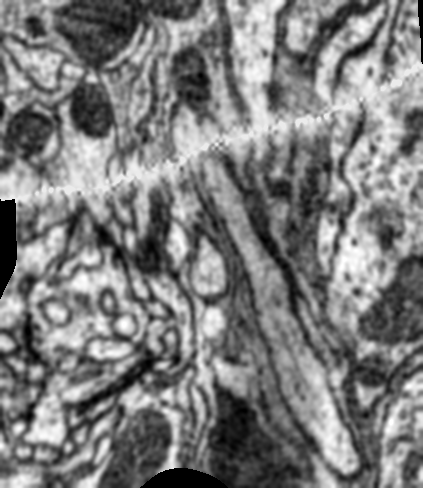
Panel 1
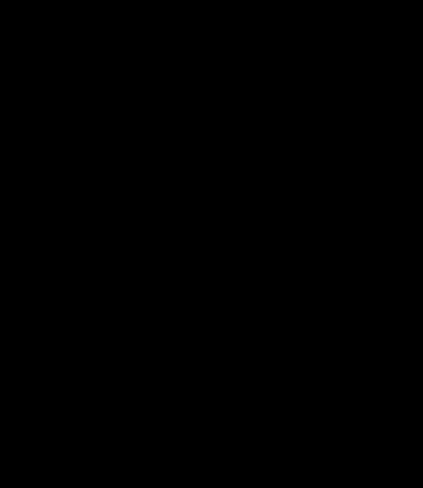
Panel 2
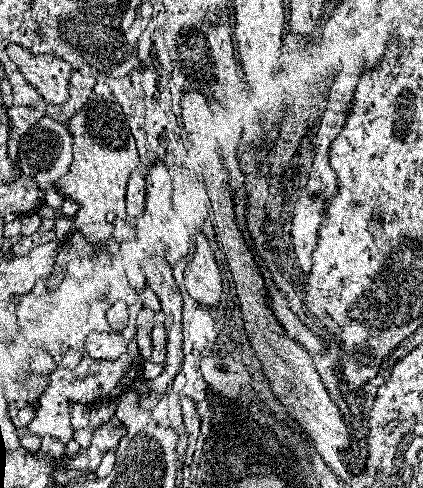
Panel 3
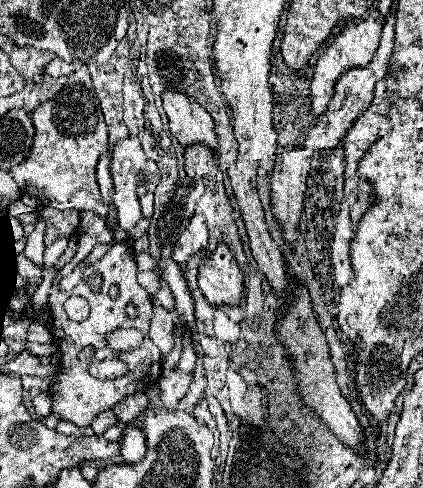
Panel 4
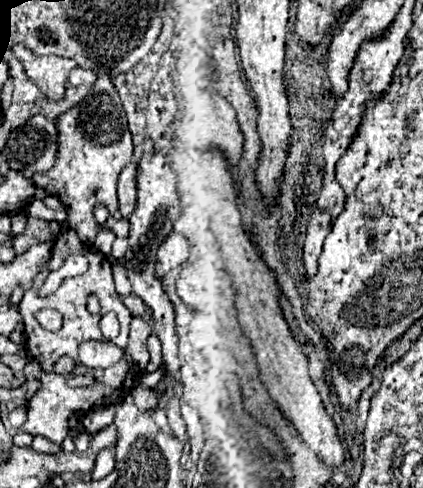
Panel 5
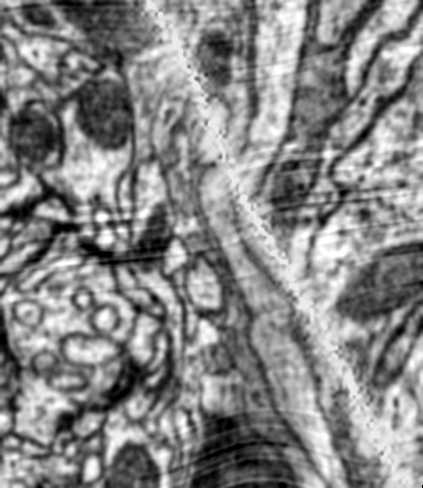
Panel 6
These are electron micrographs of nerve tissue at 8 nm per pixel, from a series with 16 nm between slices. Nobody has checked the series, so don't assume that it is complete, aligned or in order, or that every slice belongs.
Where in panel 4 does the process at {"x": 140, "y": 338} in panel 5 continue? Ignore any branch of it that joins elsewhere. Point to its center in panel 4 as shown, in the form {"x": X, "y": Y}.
{"x": 161, "y": 331}

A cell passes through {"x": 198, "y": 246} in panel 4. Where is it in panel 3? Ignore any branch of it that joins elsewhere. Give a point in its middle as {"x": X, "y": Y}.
{"x": 177, "y": 239}

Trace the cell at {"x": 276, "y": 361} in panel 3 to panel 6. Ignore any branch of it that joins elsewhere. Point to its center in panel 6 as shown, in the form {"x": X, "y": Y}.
{"x": 293, "y": 390}

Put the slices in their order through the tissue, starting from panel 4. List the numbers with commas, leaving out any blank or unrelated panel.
4, 6, 5, 1, 3

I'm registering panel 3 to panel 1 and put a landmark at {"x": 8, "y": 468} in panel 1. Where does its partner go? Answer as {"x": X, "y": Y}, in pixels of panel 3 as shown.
{"x": 17, "y": 457}

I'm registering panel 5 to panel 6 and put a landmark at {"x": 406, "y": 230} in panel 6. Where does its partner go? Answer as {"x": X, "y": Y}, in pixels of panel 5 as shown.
{"x": 407, "y": 239}

